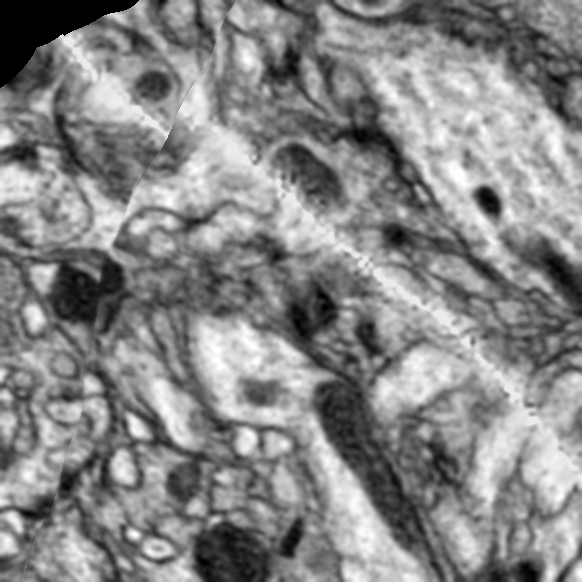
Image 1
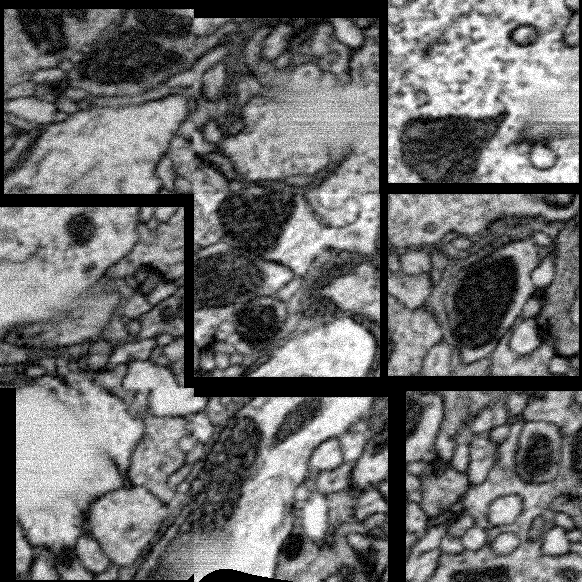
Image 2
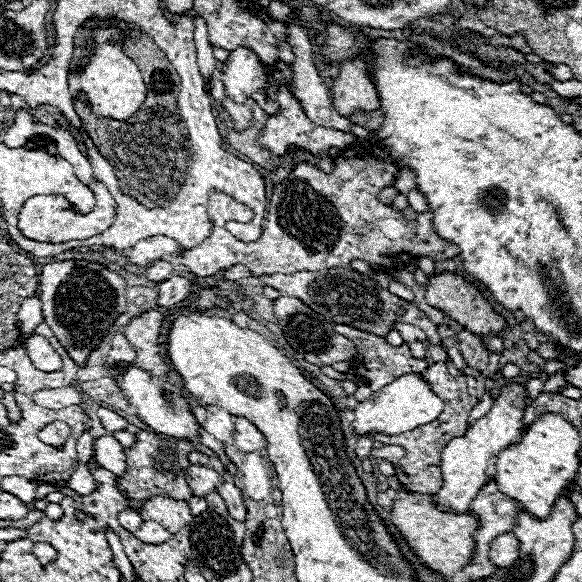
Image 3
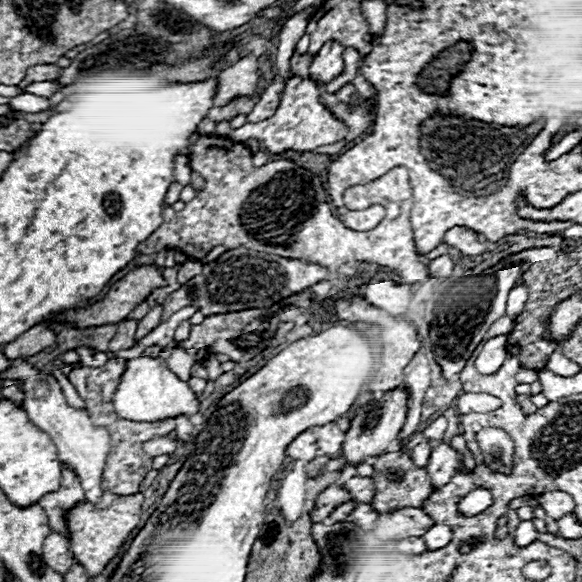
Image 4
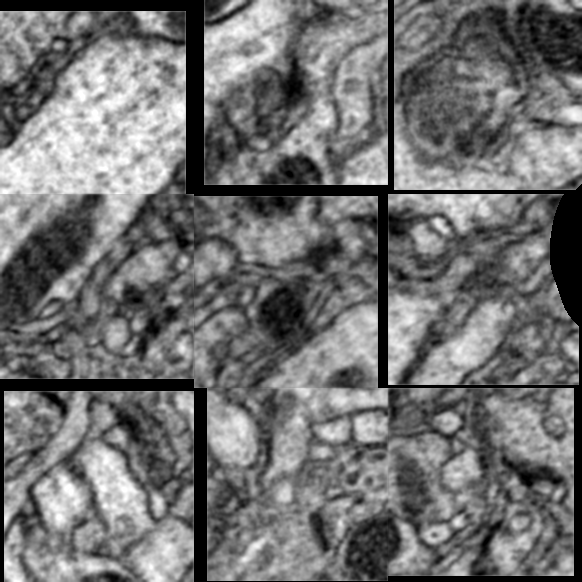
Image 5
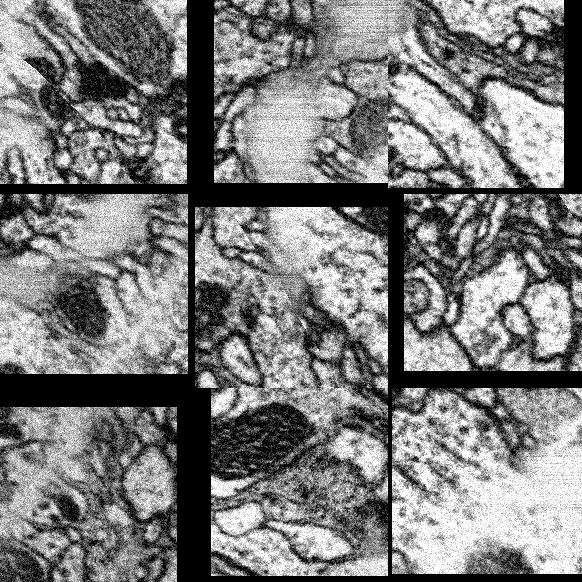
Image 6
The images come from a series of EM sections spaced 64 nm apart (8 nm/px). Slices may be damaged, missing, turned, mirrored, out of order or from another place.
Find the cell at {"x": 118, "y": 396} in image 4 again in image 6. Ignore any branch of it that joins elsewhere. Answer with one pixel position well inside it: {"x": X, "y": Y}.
{"x": 150, "y": 485}

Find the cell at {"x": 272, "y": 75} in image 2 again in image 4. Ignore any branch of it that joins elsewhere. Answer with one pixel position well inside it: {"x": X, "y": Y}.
{"x": 300, "y": 65}

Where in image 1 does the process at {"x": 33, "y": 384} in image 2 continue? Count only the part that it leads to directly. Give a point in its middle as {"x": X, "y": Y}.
{"x": 494, "y": 462}

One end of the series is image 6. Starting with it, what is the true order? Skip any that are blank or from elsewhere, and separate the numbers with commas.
6, 5, 1, 3, 4, 2

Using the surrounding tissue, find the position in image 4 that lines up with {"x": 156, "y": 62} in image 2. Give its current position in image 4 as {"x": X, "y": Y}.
{"x": 171, "y": 60}

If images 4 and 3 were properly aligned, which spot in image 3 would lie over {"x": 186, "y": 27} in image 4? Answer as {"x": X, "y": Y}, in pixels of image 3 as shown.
{"x": 421, "y": 23}

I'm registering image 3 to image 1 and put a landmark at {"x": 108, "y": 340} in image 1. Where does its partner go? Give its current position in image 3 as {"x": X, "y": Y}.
{"x": 83, "y": 355}

